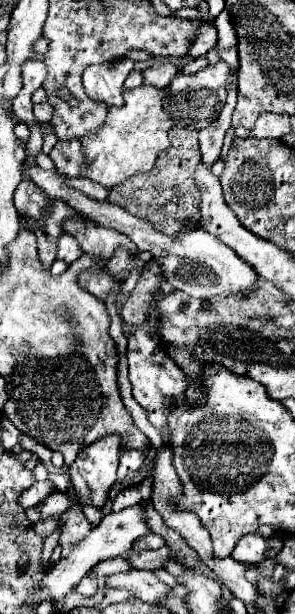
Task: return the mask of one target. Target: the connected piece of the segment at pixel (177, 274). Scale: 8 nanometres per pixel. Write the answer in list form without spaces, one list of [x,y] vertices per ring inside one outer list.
[[[33,166],[33,168],[29,168],[29,176],[49,198],[65,200],[69,206],[77,208],[77,212],[81,216],[129,236],[141,252],[151,252],[151,256],[157,256],[157,260],[161,260],[161,264],[165,264],[165,278],[175,290],[183,290],[185,294],[195,296],[195,298],[211,298],[211,296],[229,296],[229,294],[245,292],[257,284],[255,268],[251,264],[247,264],[245,260],[241,260],[235,250],[231,250],[227,244],[223,244],[213,234],[205,232],[203,228],[197,228],[197,232],[177,240],[173,236],[157,232],[147,220],[125,212],[117,204],[109,204],[107,200],[97,202],[97,200],[91,200],[85,194],[69,188],[65,178],[57,176],[55,172]]]

